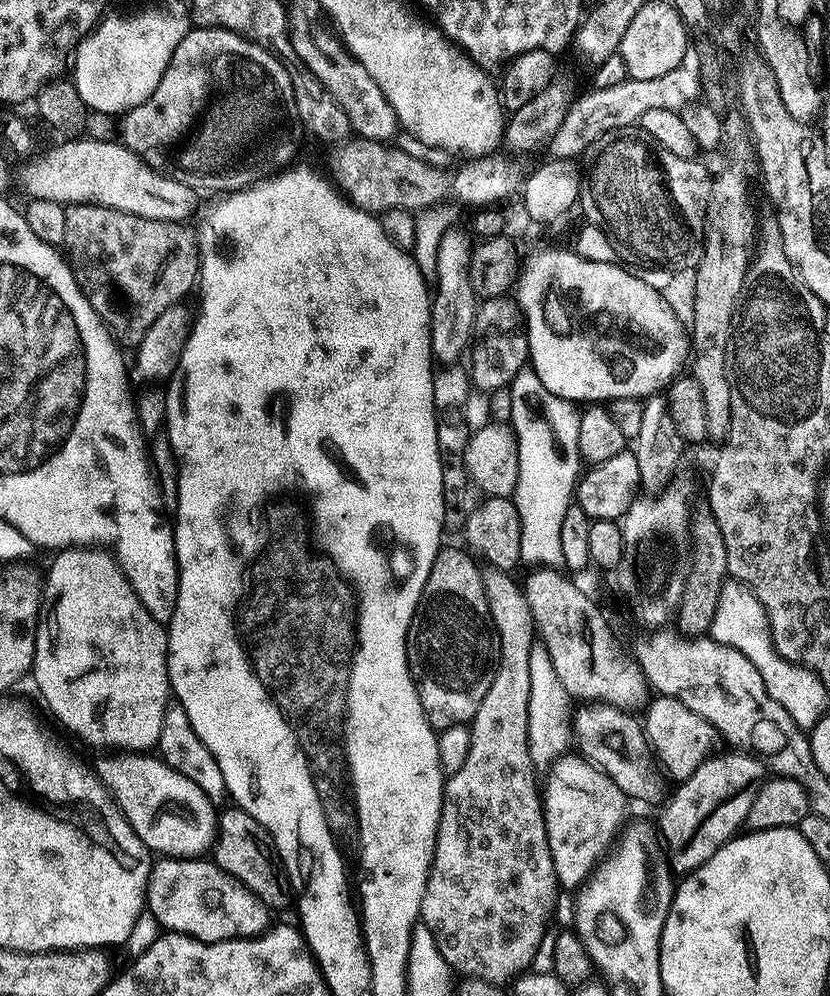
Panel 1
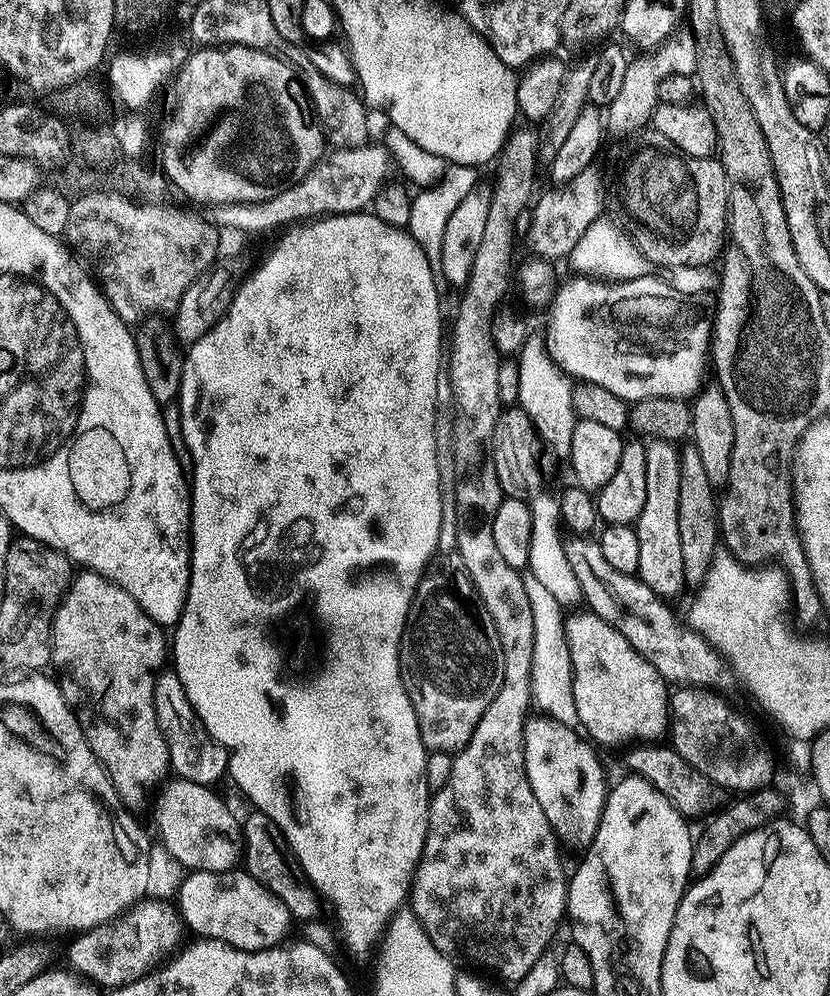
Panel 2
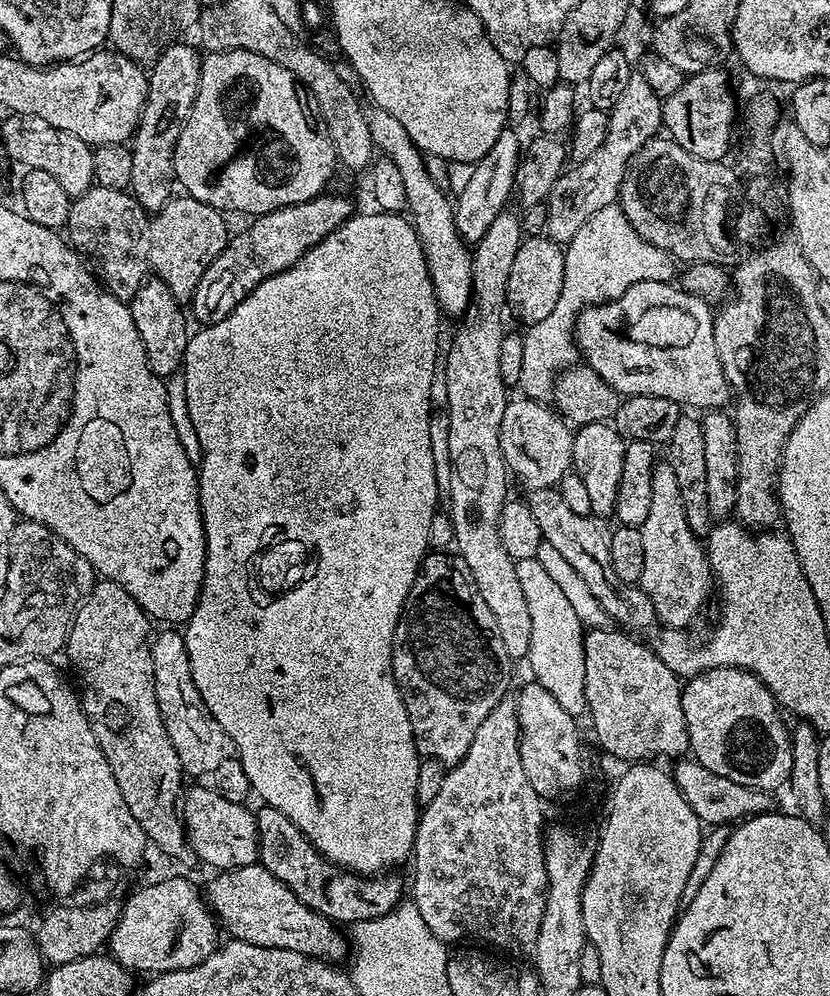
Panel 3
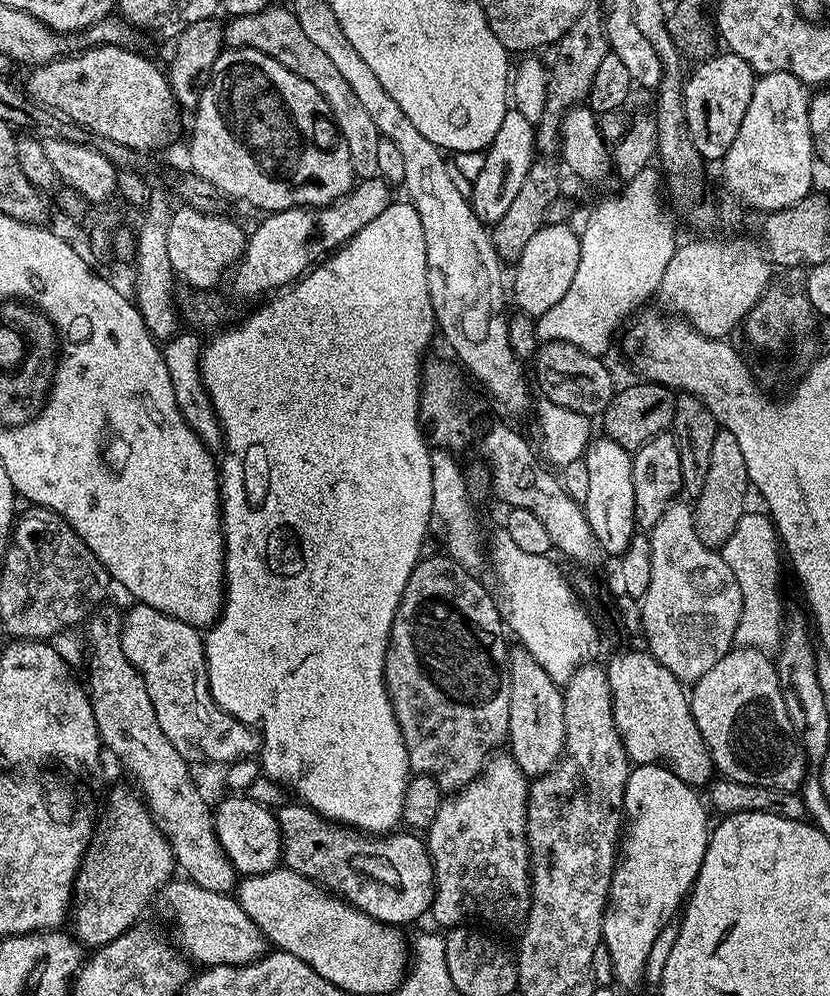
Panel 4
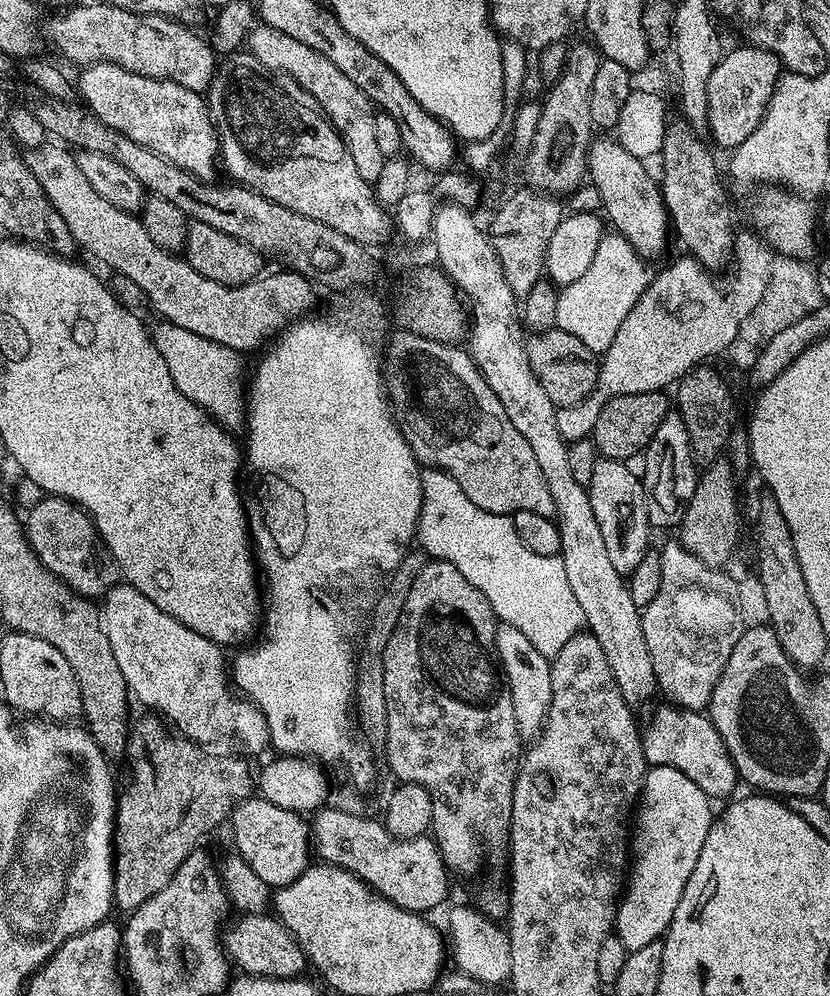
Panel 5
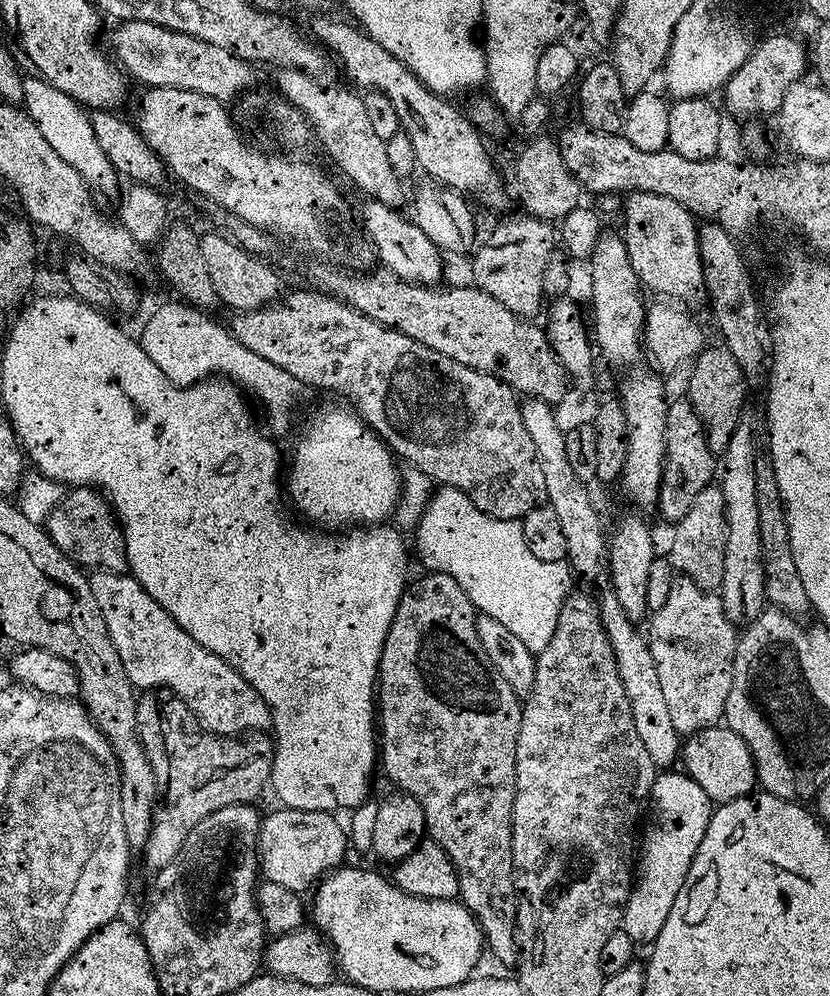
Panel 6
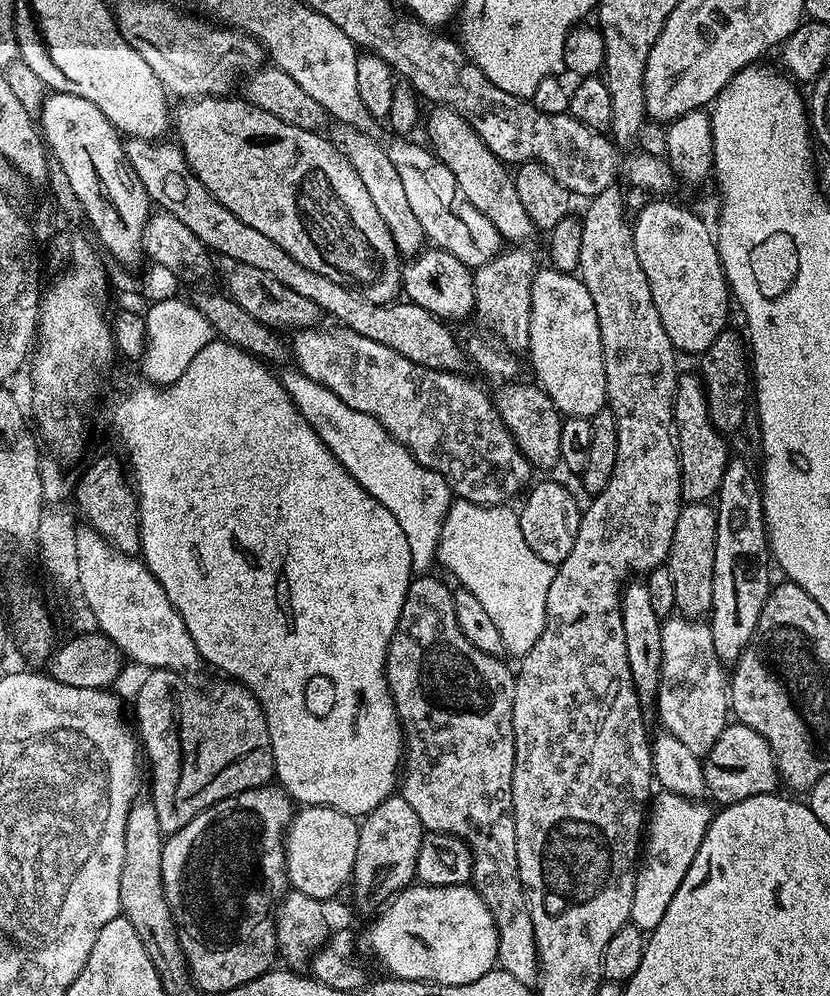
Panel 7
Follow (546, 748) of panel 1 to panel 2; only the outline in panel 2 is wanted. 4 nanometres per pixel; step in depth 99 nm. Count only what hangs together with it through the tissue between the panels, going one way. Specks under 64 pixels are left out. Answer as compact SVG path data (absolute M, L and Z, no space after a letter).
M530 574L524 576L526 594L529 595L531 611L534 614L534 658L532 670L532 699L535 707L550 720L569 726L578 721L578 706L574 706L572 685L572 663L570 650L564 633L565 609L547 592L542 582Z

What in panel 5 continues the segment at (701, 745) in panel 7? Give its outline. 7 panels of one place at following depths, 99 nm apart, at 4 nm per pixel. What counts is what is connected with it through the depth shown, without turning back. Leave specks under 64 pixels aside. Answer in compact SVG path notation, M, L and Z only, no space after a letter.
M678 540L661 547L659 553L661 585L657 597L641 611L656 682L659 691L677 707L703 711L746 627L740 588L727 576L727 571L702 562Z

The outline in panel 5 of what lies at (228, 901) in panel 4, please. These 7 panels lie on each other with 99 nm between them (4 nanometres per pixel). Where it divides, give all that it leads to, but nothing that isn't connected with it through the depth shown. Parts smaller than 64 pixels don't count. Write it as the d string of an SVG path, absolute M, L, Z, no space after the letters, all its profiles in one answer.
M244 914L232 924L232 929L225 931L222 936L222 943L225 952L228 953L229 961L233 965L240 967L241 973L249 976L273 976L279 980L291 980L299 977L303 968L309 967L308 957L305 956L304 950L295 937L289 932L288 927L272 914Z

